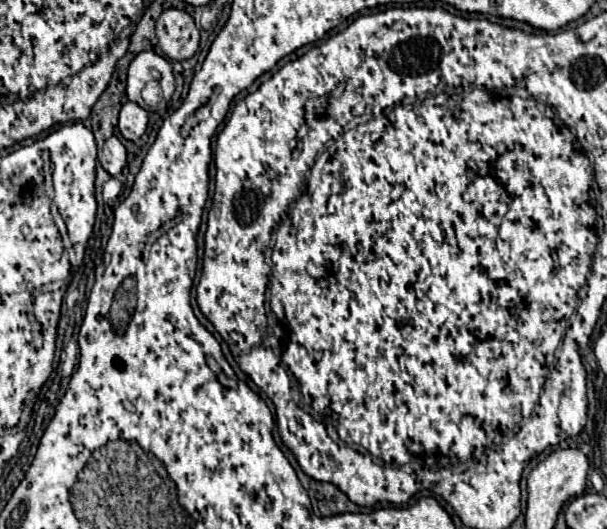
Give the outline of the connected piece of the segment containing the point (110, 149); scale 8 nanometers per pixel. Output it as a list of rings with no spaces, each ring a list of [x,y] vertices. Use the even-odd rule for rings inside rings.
[[[112,136],[104,142],[102,154],[100,154],[100,164],[112,176],[118,176],[122,172],[122,168],[126,166],[126,148],[122,146],[122,142],[116,136]]]

